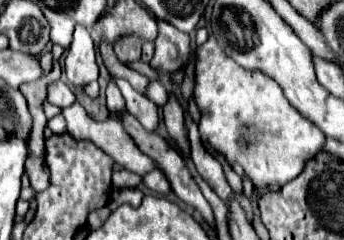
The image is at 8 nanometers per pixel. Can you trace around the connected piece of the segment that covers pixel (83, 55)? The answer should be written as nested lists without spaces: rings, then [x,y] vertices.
[[[75,28],[73,42],[65,54],[65,74],[73,86],[85,86],[99,76],[95,44],[85,28]]]

